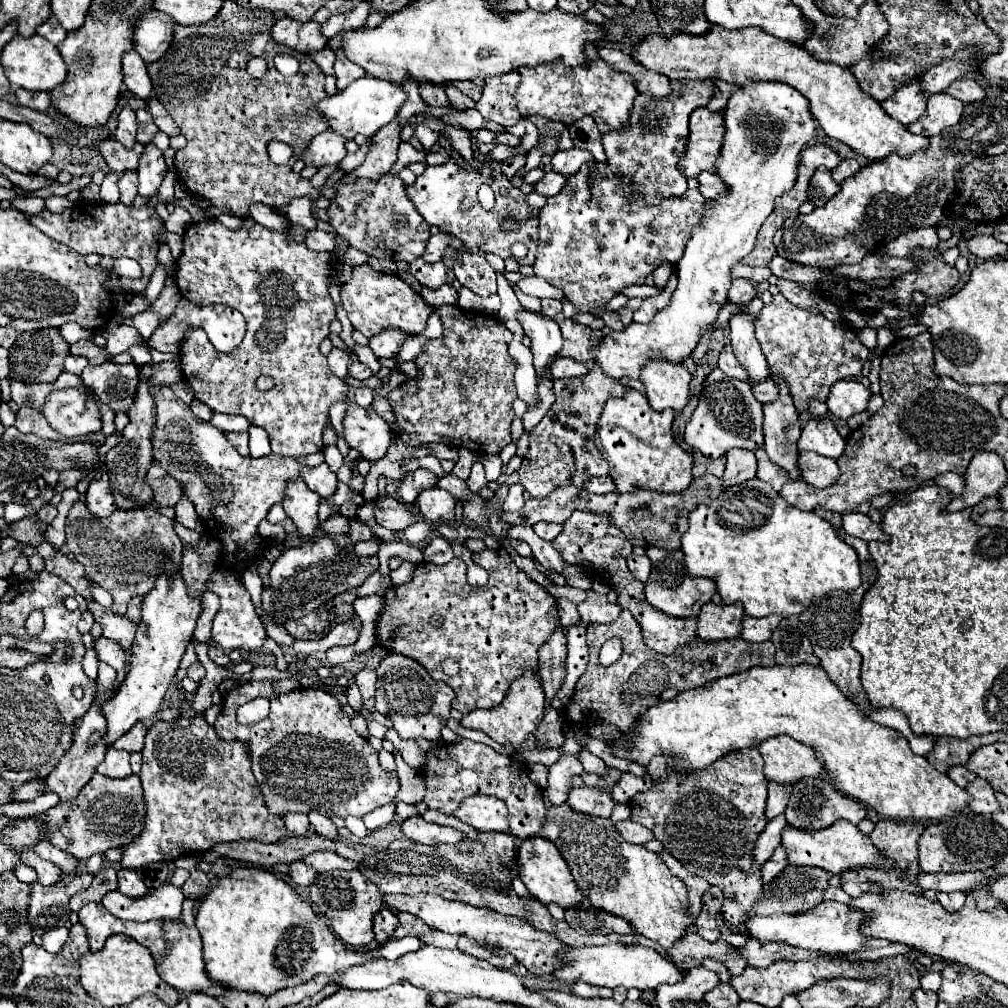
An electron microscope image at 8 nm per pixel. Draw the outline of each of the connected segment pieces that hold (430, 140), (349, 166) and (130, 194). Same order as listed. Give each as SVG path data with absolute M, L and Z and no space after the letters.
M416 124L416 128L414 128L414 136L420 140L420 144L424 146L424 150L428 150L434 142L438 142L438 140L444 138L442 134L430 130L426 124Z
M364 144L364 146L358 148L358 152L346 154L344 160L342 160L342 164L338 164L336 168L338 168L340 172L344 172L344 174L350 174L352 170L356 170L356 168L364 162L364 156L366 156L366 150L368 150L368 148L370 148L370 144Z
M124 172L120 182L120 202L126 206L132 206L136 194L138 194L138 174L136 172Z

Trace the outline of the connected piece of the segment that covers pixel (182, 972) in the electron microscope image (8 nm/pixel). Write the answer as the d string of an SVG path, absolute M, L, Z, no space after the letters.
M164 920L164 938L168 940L168 952L156 962L156 972L164 982L170 986L184 990L184 992L198 992L200 988L208 986L218 986L212 984L204 972L204 960L202 960L202 940L198 930L192 926L188 928L182 920Z

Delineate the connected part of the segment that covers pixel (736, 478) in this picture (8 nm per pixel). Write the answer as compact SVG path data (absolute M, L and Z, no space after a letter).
M730 450L726 454L726 472L722 476L722 484L724 488L730 488L734 484L740 484L740 482L746 482L750 478L756 476L756 458L754 458L754 452L748 452L748 450Z

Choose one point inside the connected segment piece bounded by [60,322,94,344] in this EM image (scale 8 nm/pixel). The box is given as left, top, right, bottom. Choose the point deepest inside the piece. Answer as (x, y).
(71, 331)

